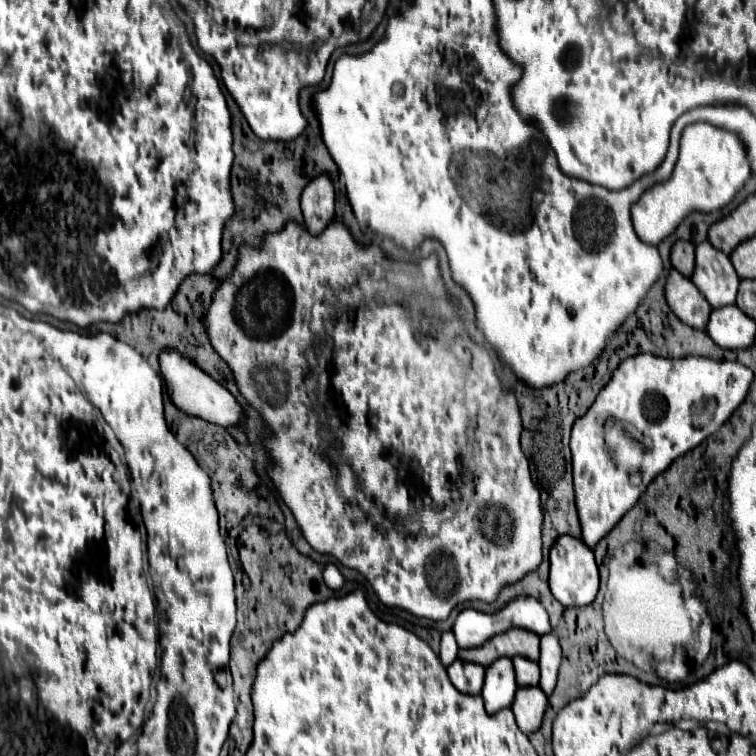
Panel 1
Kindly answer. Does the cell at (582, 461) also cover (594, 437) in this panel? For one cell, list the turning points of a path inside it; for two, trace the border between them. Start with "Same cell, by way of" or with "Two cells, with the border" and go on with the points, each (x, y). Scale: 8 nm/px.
Same cell, by way of (584, 447)

